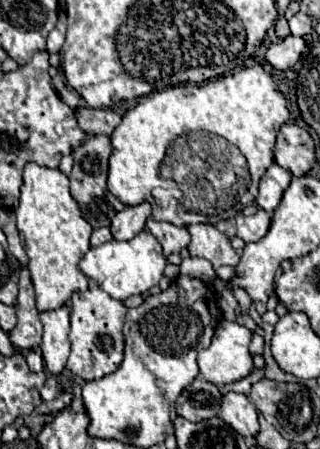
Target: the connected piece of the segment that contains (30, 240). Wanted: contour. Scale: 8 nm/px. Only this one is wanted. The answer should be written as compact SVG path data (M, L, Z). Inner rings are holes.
M36 163L24 167L24 185L16 209L16 225L24 237L24 249L30 257L30 275L36 291L38 311L62 307L74 291L86 291L88 279L78 263L90 249L92 227L82 217L76 199L70 195L68 177L60 169L48 169Z

